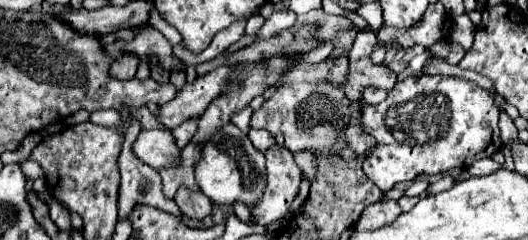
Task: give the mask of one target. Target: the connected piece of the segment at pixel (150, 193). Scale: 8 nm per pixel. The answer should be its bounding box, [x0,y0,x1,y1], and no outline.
[118,117,182,221]

